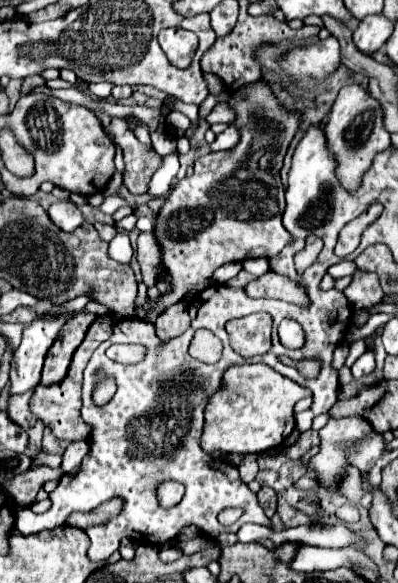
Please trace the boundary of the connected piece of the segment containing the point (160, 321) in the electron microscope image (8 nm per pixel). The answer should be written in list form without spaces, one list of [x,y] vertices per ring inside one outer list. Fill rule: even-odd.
[[[176,303],[168,307],[158,319],[156,319],[156,333],[160,339],[172,339],[180,333],[184,333],[190,327],[190,315],[186,311],[184,303]]]

